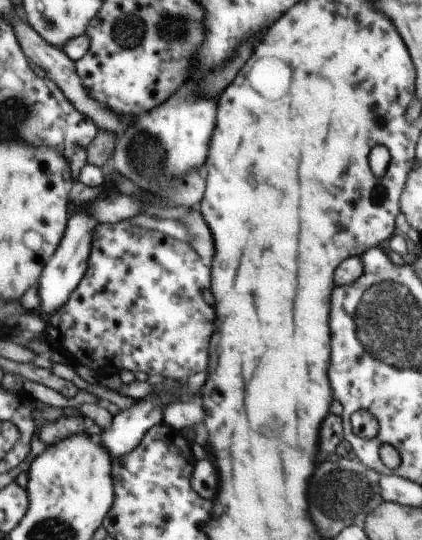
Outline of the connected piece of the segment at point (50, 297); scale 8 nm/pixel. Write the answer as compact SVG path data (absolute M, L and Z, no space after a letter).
M78 211L69 217L67 227L54 254L45 264L44 270L39 278L39 293L41 298L41 309L39 316L48 318L52 316L55 310L63 307L63 304L69 299L70 294L82 280L88 266L91 253L91 244L93 243L93 234L96 227L100 224L88 211Z

